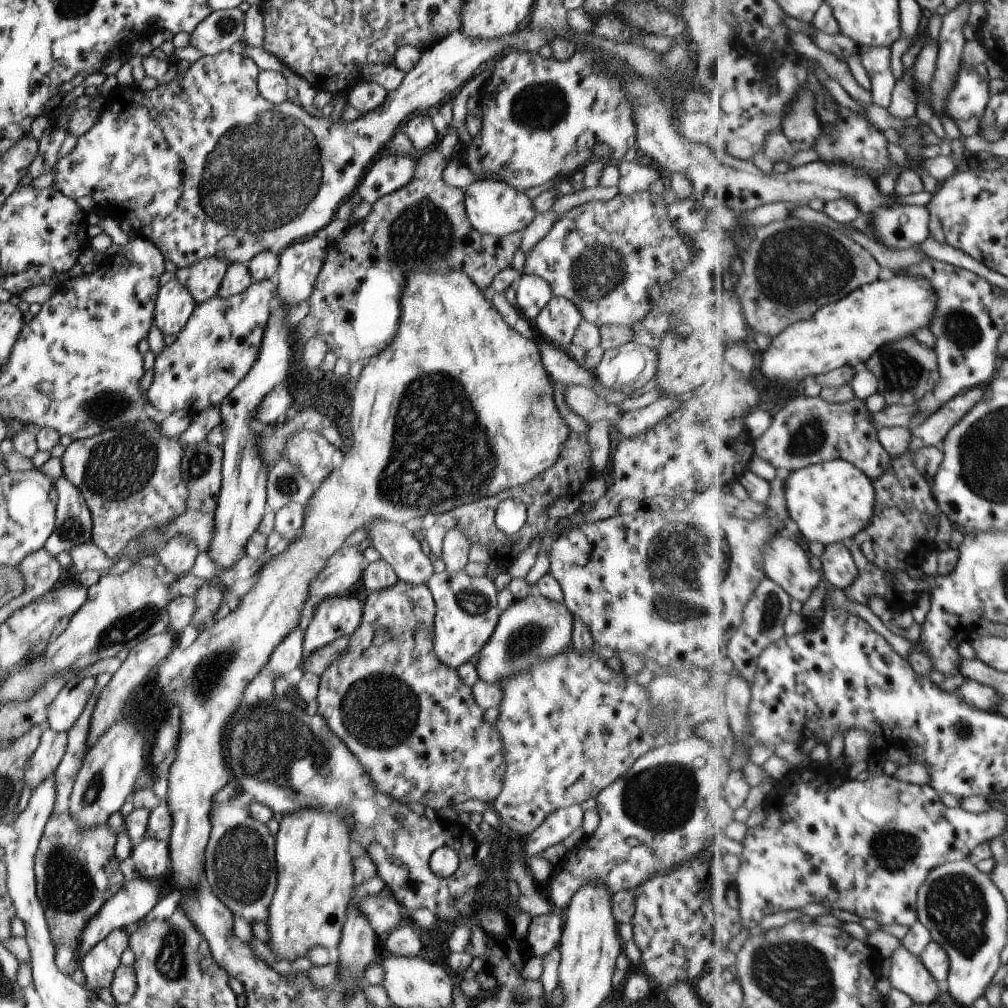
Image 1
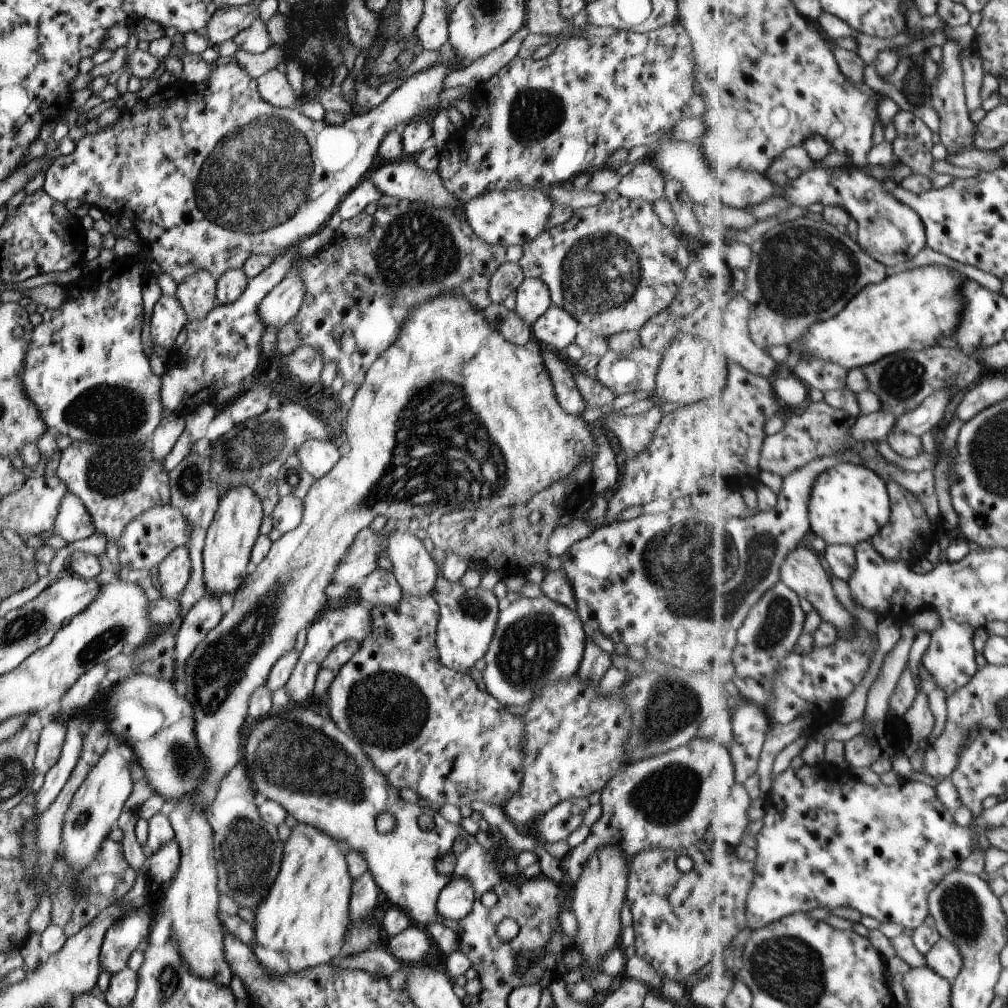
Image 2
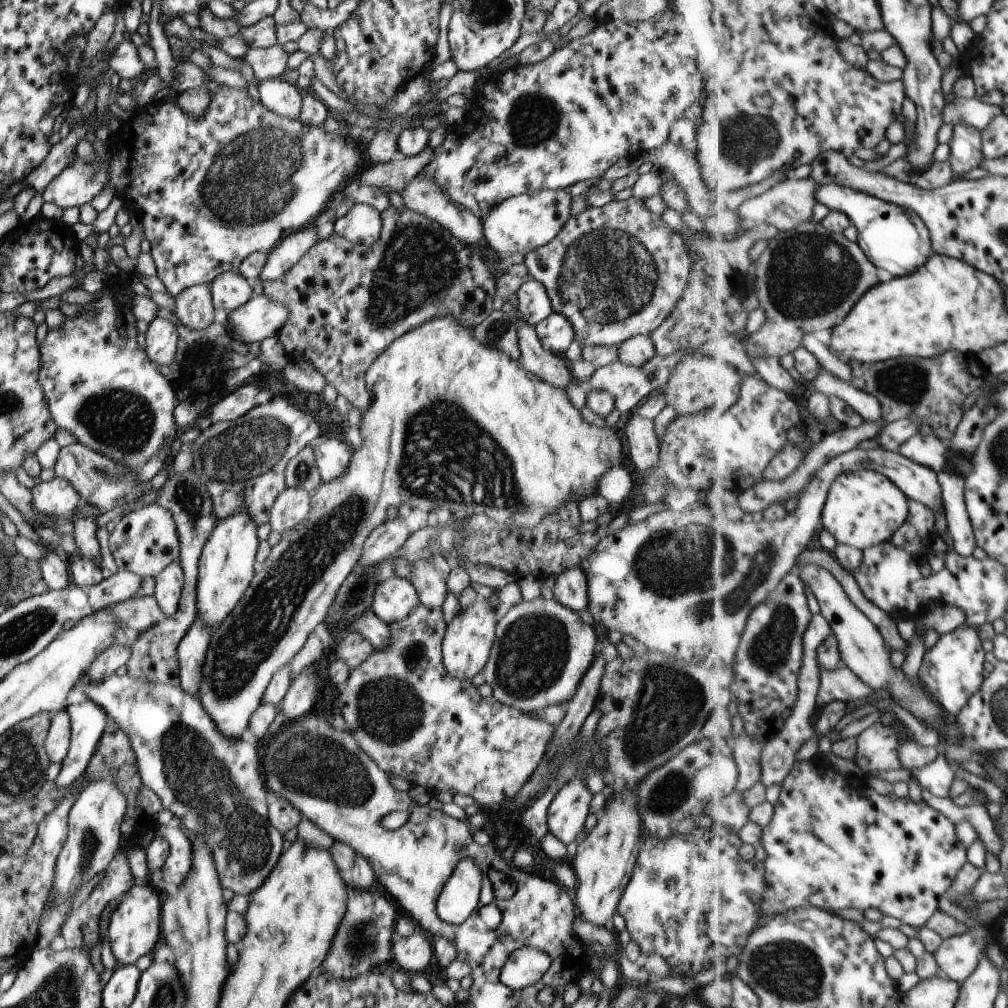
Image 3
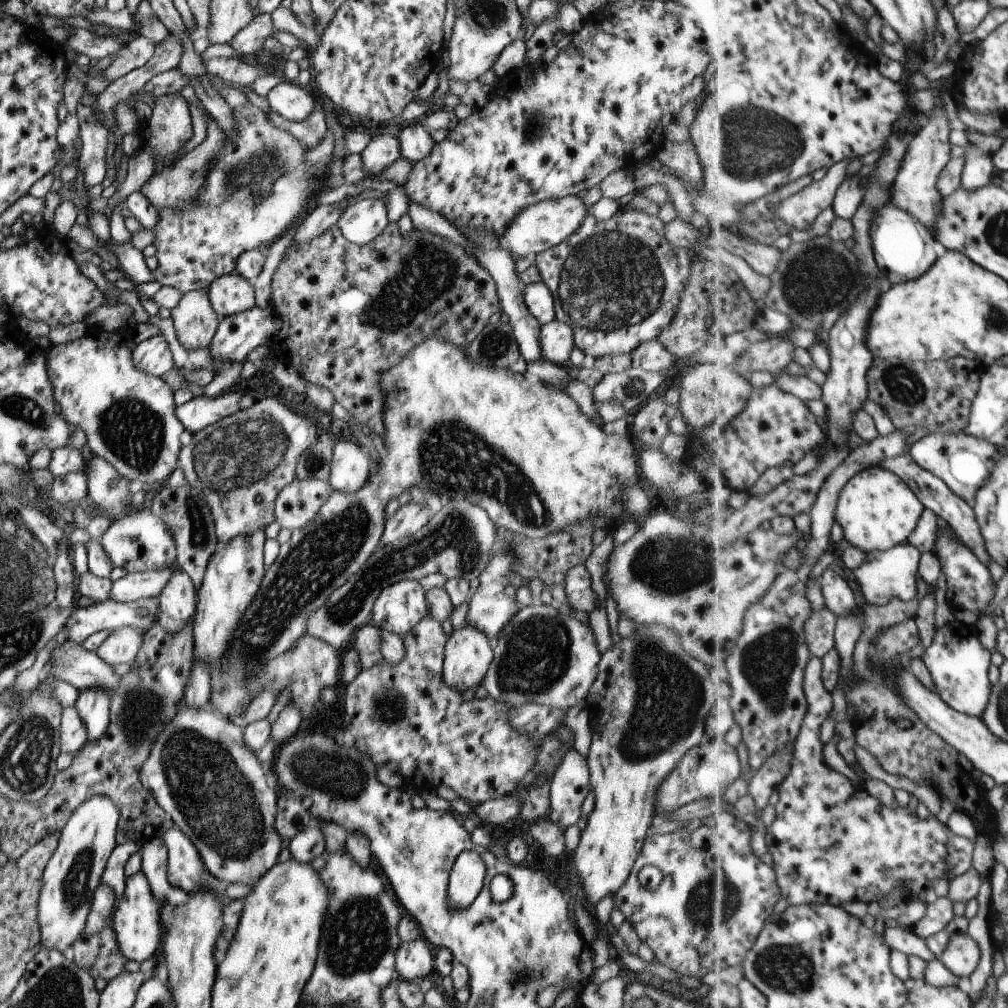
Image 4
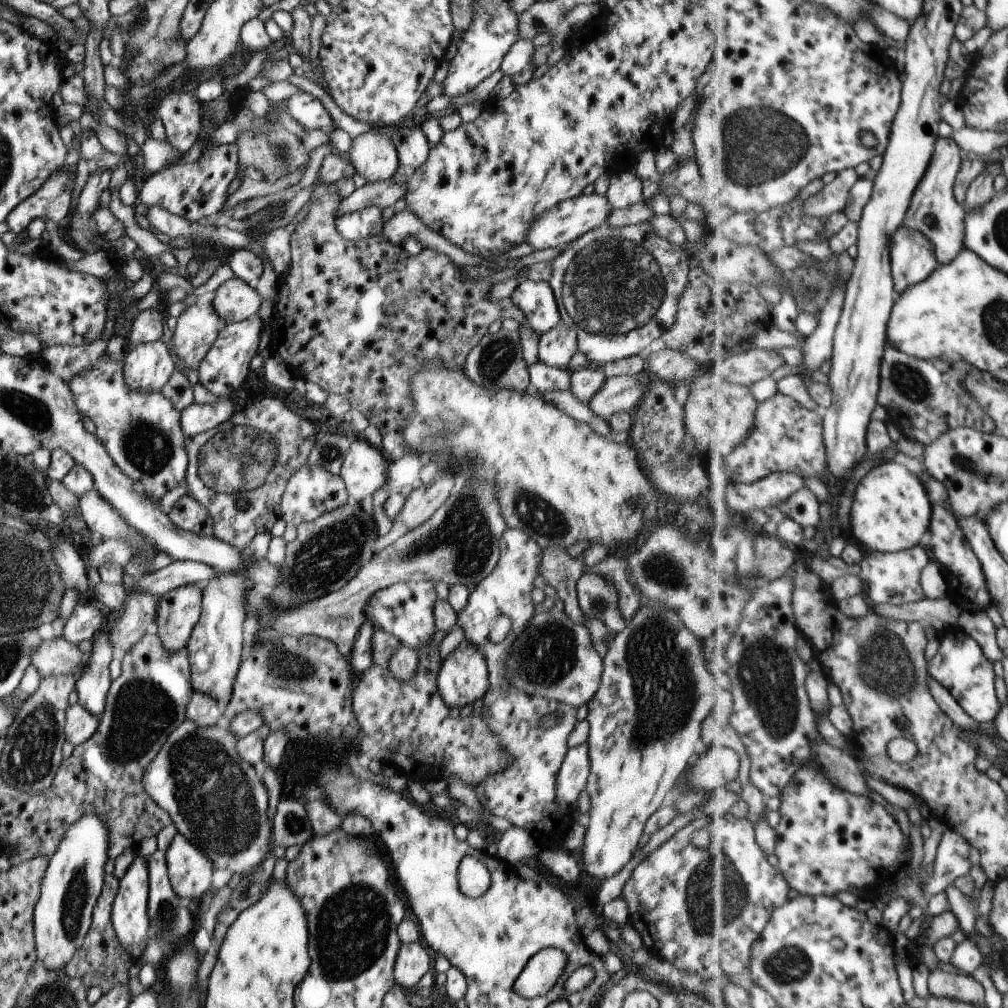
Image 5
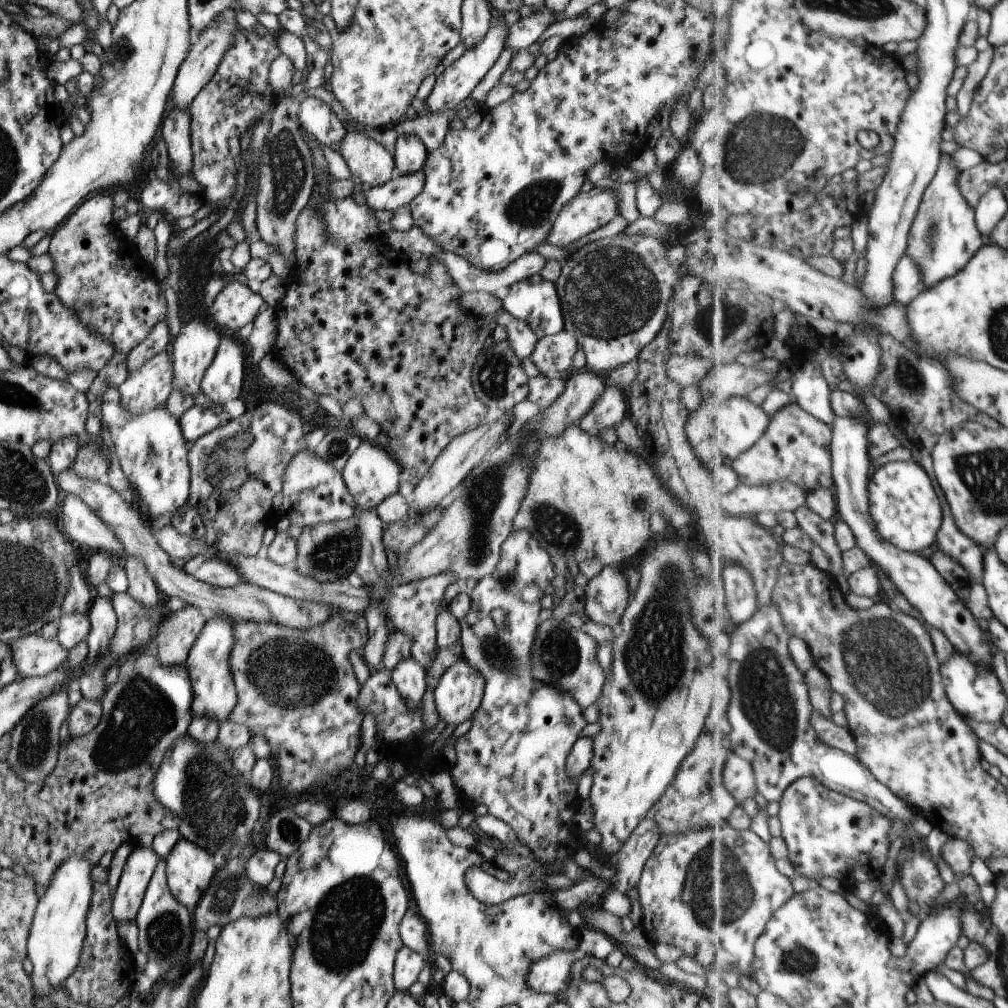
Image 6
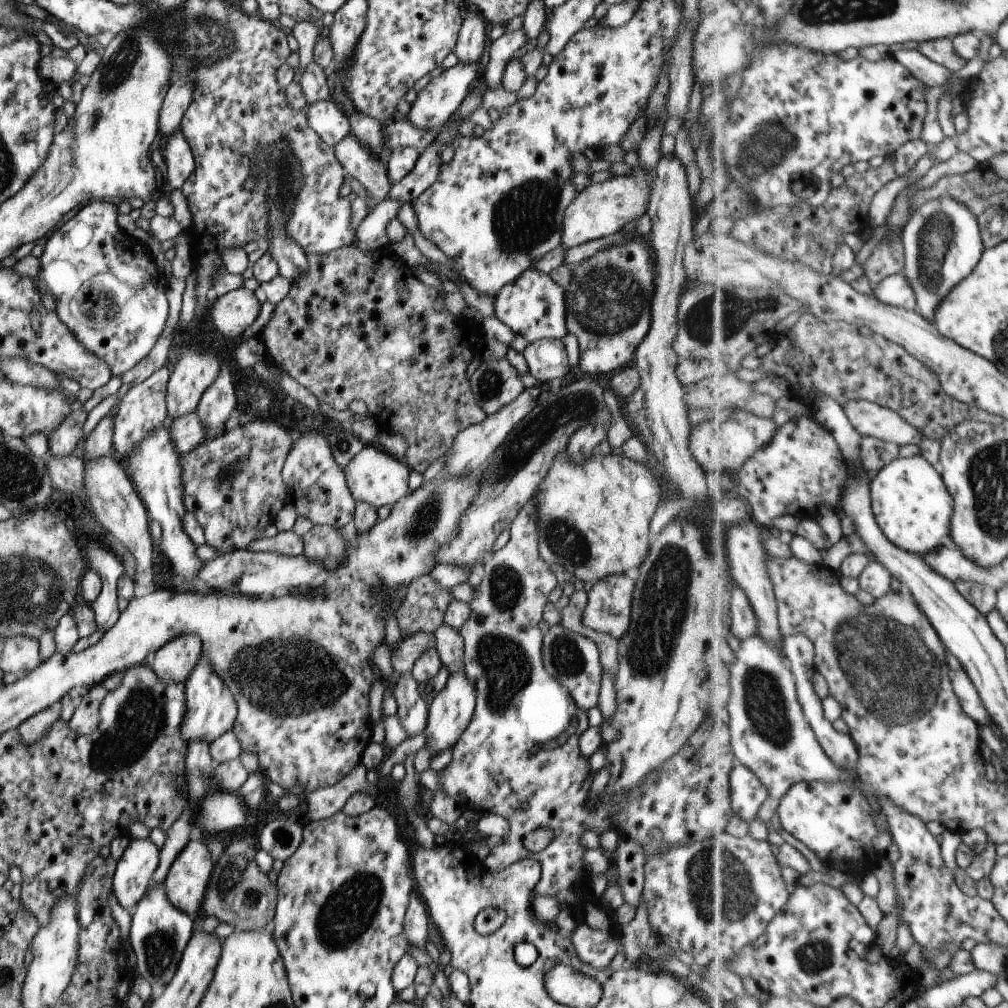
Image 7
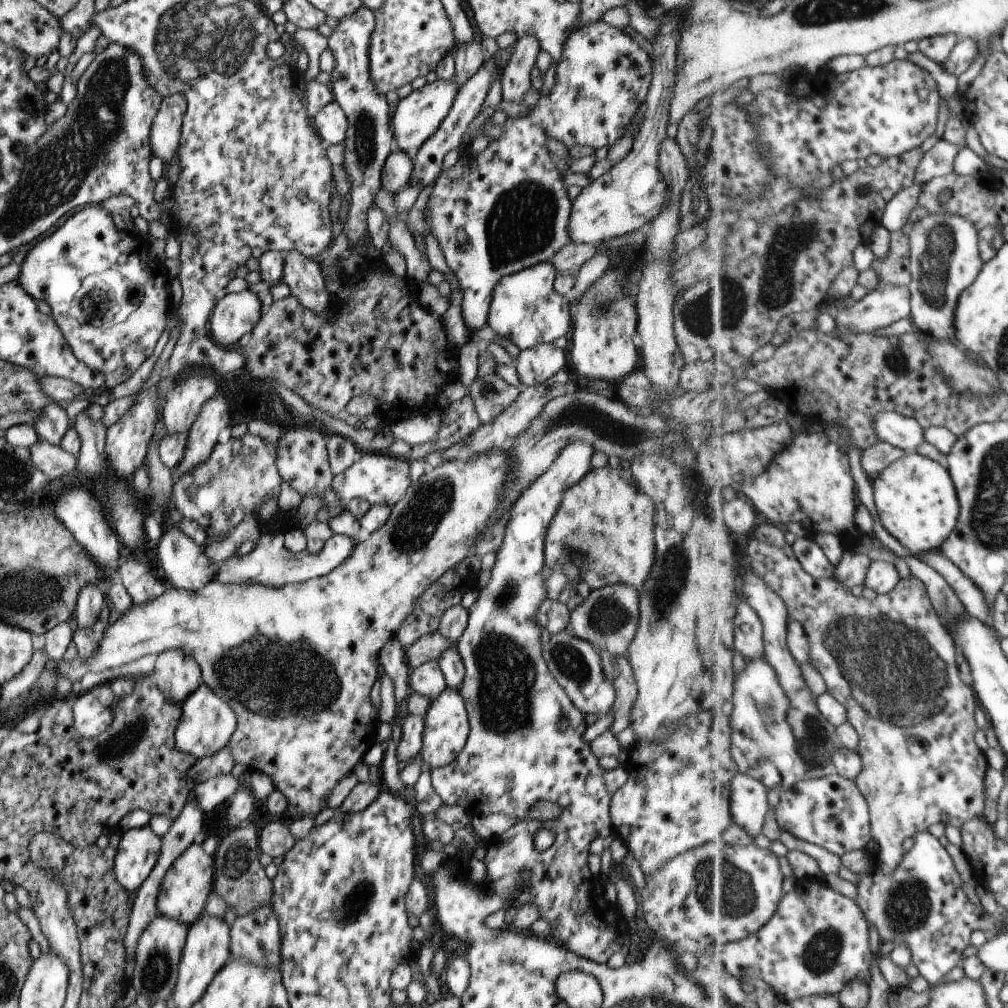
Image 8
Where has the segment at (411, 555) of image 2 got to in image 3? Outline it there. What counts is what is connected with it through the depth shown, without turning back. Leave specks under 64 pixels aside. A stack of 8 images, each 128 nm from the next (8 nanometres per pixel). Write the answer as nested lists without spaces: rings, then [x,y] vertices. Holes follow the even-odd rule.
[[[418,560],[411,571],[410,582],[420,598],[420,603],[428,608],[442,608],[449,591],[443,576],[426,560]]]

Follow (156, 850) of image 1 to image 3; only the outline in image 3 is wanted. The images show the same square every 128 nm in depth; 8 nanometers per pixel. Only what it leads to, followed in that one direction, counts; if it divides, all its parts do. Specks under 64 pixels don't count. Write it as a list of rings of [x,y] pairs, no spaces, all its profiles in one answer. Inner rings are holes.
[[[160,825],[159,828],[161,832],[167,832],[170,845],[168,856],[161,868],[163,879],[168,884],[180,886],[192,868],[191,841],[186,831],[180,827],[174,827],[172,830],[170,826]]]

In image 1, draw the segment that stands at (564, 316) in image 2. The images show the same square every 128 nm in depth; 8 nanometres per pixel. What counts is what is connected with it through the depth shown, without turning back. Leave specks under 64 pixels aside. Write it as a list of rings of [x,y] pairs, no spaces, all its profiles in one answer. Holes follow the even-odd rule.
[[[552,296],[550,302],[544,306],[544,310],[538,314],[532,325],[546,338],[546,342],[565,350],[572,343],[572,338],[574,338],[582,319],[582,313],[570,300]]]

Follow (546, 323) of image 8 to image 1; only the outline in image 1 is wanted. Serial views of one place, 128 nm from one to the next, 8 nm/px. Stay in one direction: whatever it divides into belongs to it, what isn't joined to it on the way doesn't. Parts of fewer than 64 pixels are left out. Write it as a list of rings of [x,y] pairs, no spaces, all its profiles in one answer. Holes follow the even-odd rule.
[[[526,274],[521,275],[515,286],[517,308],[526,320],[533,323],[553,296],[551,286],[539,276]]]

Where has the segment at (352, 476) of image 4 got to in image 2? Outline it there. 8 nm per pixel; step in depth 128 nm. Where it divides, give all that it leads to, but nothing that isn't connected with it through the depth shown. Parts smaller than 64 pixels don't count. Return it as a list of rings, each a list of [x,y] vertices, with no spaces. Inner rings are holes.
[[[331,438],[308,439],[295,453],[315,481],[326,476],[341,457],[338,446]]]

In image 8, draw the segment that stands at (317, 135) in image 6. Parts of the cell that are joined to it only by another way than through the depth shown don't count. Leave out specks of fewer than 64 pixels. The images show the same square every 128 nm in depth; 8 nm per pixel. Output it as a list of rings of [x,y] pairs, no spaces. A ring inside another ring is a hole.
[[[334,100],[315,116],[316,130],[326,146],[340,144],[346,138],[348,122],[342,107]]]

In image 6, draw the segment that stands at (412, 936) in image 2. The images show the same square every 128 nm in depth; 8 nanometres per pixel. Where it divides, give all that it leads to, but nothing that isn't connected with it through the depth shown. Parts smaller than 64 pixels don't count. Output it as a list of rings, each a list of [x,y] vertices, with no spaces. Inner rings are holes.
[[[402,946],[393,964],[393,983],[396,991],[407,991],[414,982],[418,980],[420,972],[424,968],[424,958],[410,950],[407,946]]]

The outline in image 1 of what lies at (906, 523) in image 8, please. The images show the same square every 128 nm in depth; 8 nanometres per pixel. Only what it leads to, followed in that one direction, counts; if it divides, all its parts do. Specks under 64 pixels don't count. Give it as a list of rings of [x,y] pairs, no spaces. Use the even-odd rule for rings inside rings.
[[[838,459],[790,474],[786,500],[790,502],[790,514],[801,533],[810,541],[822,542],[827,547],[849,538],[854,541],[858,534],[870,528],[876,516],[878,490],[874,479],[864,470],[846,459]]]

